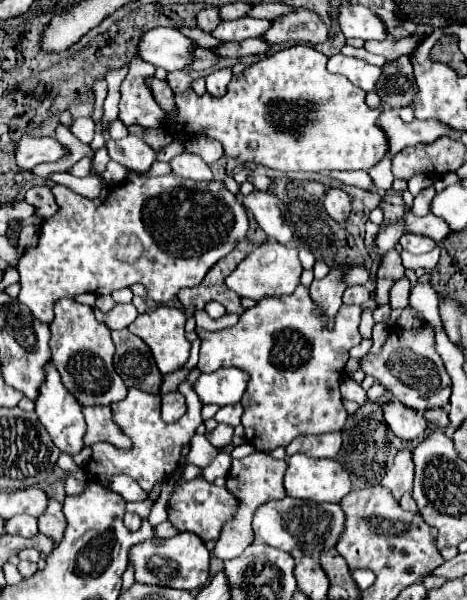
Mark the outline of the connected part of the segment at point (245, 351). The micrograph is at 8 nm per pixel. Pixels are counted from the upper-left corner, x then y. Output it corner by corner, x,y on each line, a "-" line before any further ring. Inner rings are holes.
298,285
294,293
284,297
268,297
256,307
242,313
240,321
222,331
204,331
196,327
196,333
202,341
198,369
202,373
212,373
220,367
238,367
250,375
248,391
242,399
244,417
242,425
246,431
246,441
252,443
258,451
270,451
276,447
286,447
298,435
322,435
340,431
346,423
346,409
342,405
338,381
348,361
348,351
362,341
358,333
362,307
342,305
340,313
334,317
334,327
328,329
328,317
320,313
318,305
312,301
306,285

